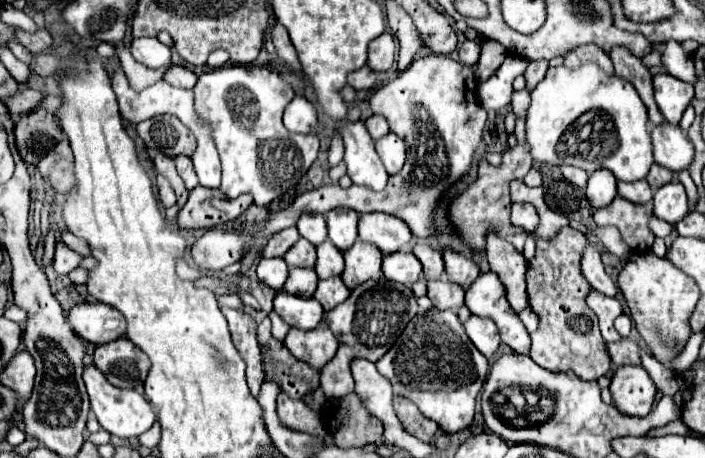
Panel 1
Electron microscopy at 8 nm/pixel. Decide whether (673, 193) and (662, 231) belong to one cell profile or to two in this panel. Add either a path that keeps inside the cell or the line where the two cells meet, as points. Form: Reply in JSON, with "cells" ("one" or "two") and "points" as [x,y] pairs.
{"cells":"two","points":[[653,213],[656,216],[658,216],[658,218],[661,218],[662,220],[665,220],[666,222],[669,222],[673,225]]}

